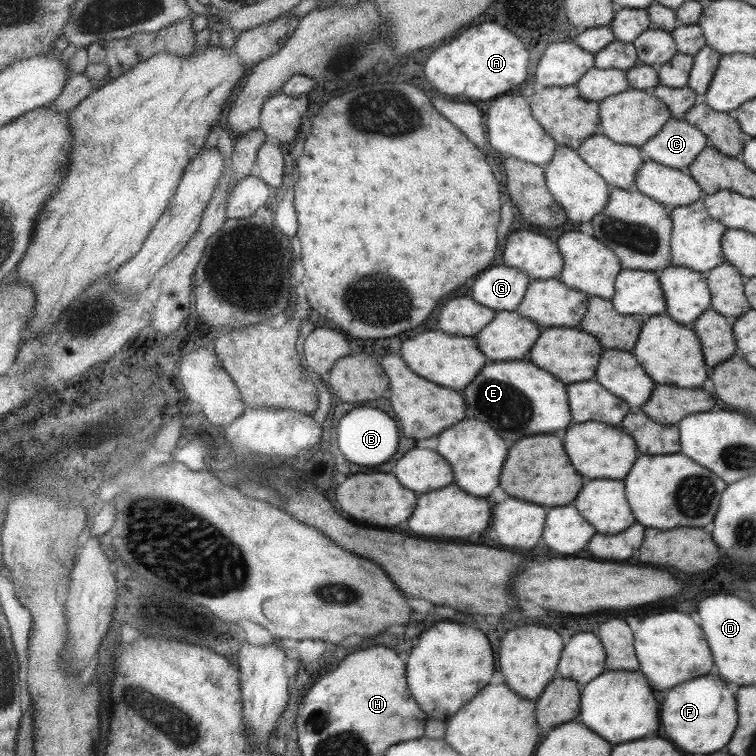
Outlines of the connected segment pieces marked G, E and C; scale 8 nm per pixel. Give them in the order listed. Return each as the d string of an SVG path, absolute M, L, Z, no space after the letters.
M493 266L475 278L471 296L477 304L494 311L515 311L530 281L527 273L518 268Z
M531 361L491 362L463 388L463 398L467 402L465 416L487 422L505 440L505 444L511 446L515 440L529 434L551 434L559 428L567 428L572 420L565 394L563 382L553 378L549 372L543 372Z
M671 118L641 146L641 150L649 160L686 171L695 156L707 146L707 137L698 128L683 118Z

